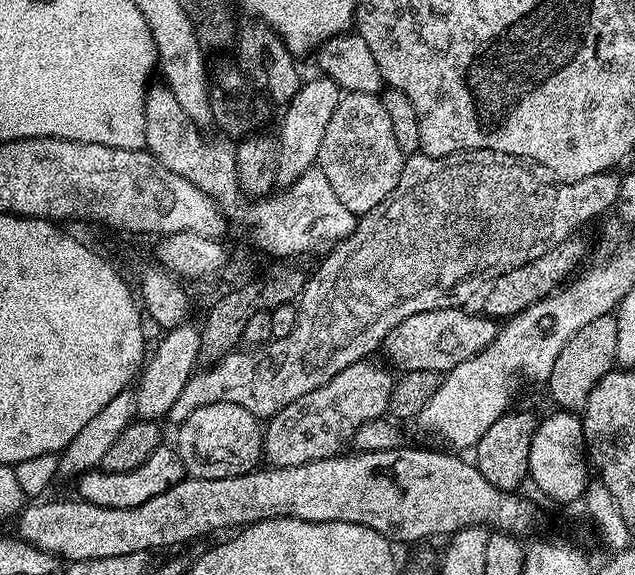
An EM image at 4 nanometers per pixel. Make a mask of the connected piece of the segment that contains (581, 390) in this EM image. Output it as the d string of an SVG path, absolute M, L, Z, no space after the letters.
M602 316L589 326L581 326L569 342L557 354L557 362L553 362L553 374L545 382L545 388L551 391L551 396L556 400L560 409L578 413L589 402L589 394L593 394L593 386L605 378L607 372L616 367L617 361L617 322L615 316Z

